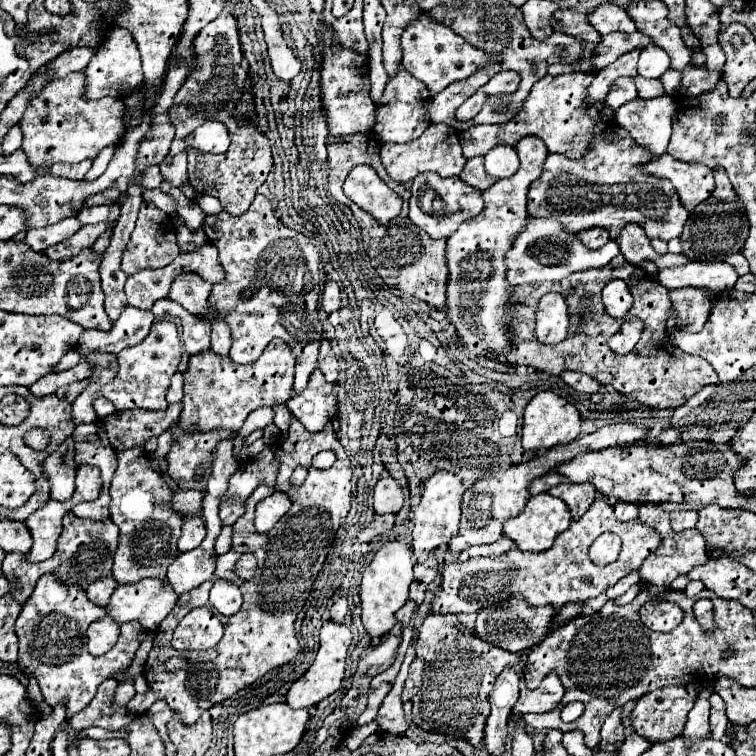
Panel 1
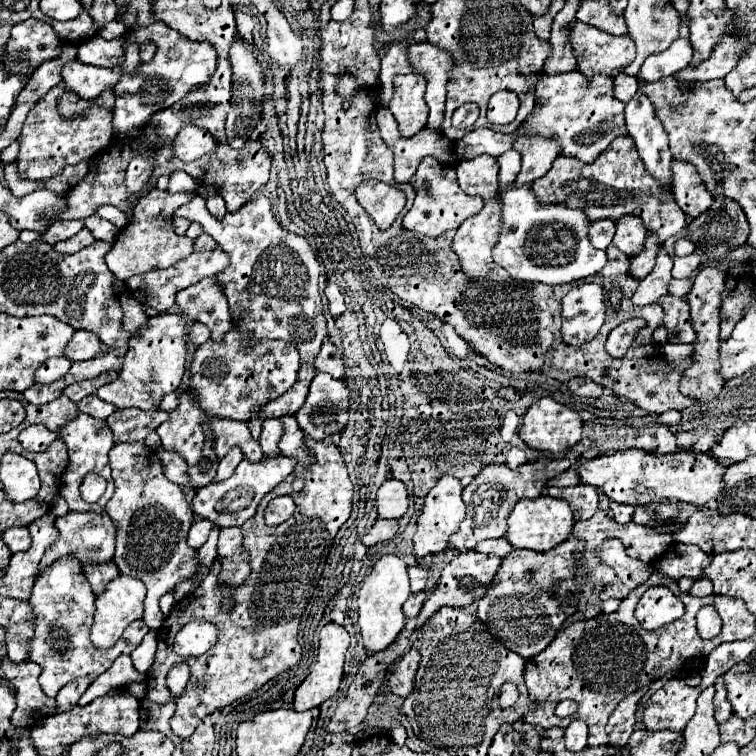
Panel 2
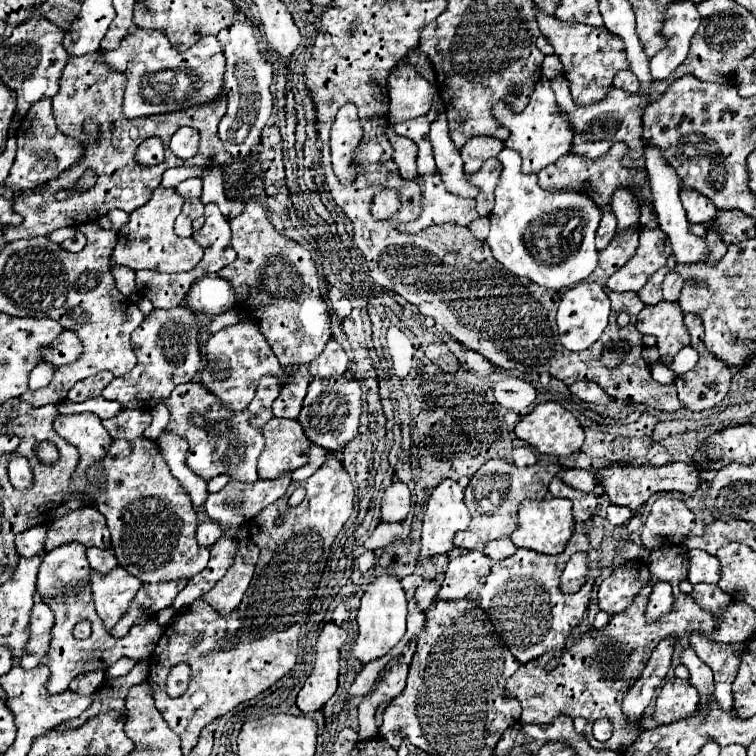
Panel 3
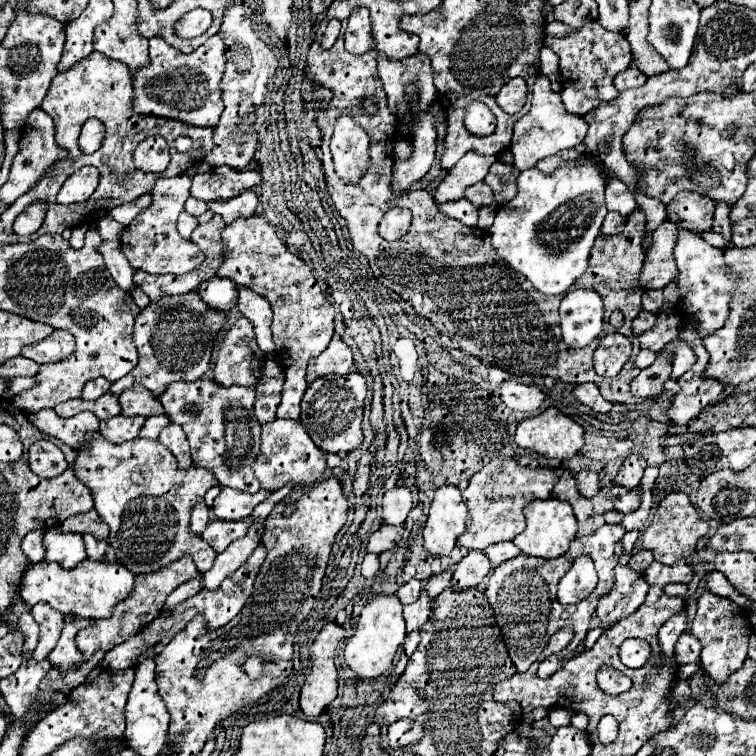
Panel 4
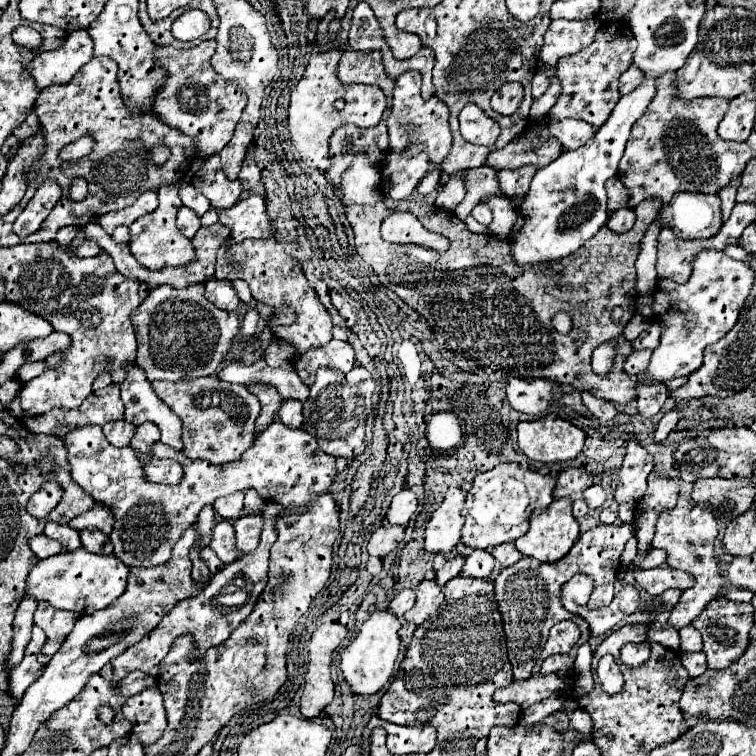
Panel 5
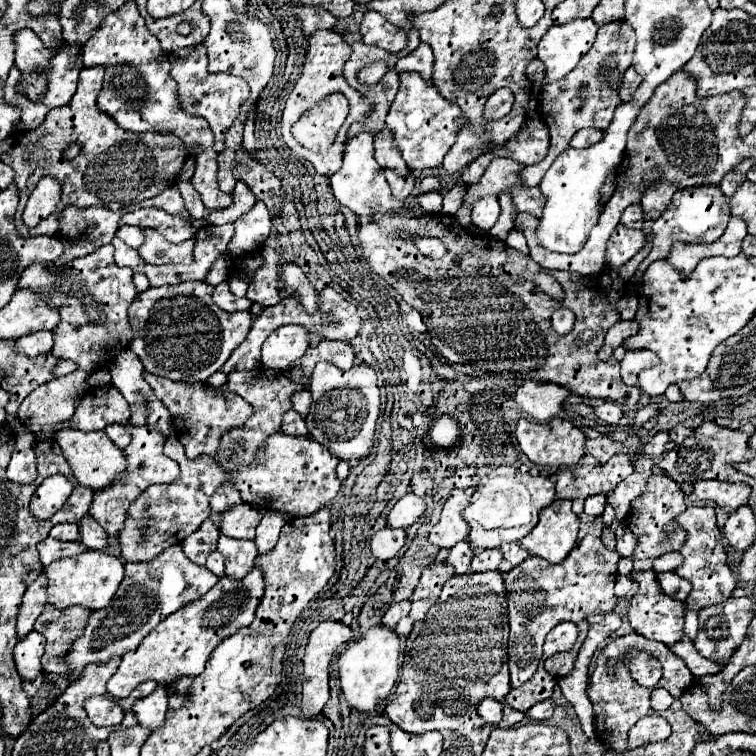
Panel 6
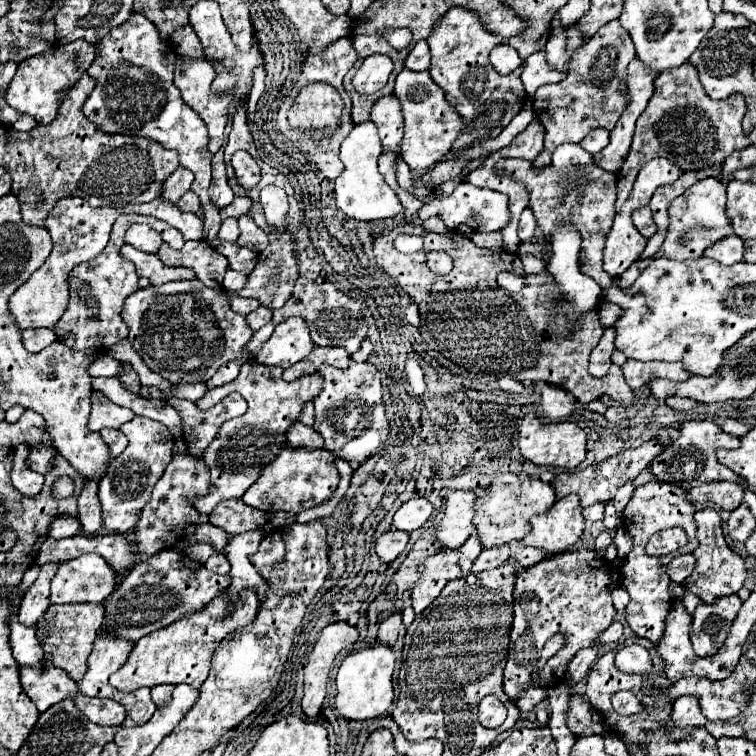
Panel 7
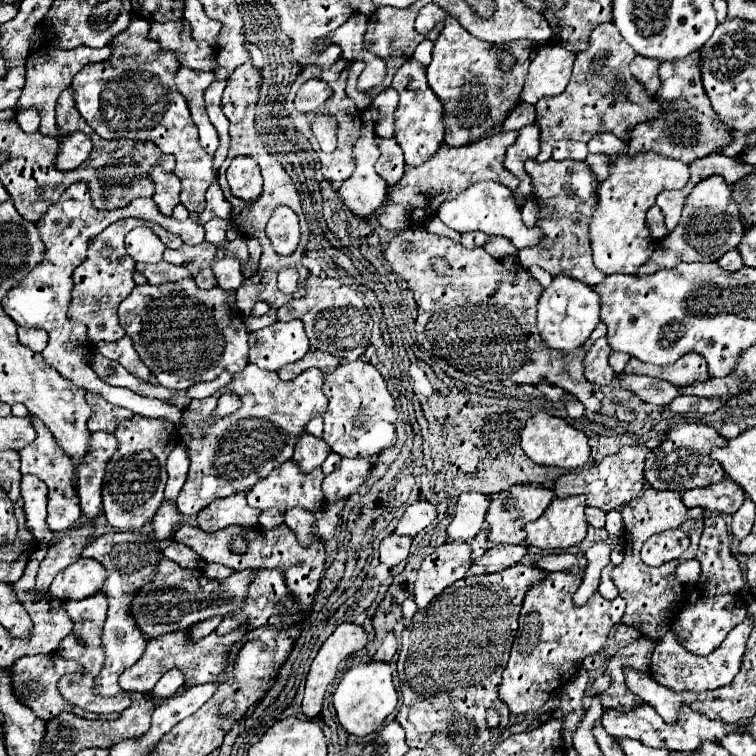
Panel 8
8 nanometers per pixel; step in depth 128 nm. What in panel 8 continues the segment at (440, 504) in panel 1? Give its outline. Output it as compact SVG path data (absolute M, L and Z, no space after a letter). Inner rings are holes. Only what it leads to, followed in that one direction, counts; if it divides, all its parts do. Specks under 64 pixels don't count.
M466 492L458 498L456 514L446 528L448 540L472 540L484 526L484 516L488 510L488 496L480 492Z

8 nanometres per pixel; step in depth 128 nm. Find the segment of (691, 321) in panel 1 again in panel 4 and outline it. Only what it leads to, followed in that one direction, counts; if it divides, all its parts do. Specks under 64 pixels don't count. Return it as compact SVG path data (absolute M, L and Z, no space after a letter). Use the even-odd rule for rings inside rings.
M642 310L642 312L634 318L634 322L632 322L632 332L634 332L634 334L642 334L642 332L650 330L650 328L654 326L654 322L656 322L656 316ZM659 352L652 366L641 370L639 375L631 382L631 393L638 398L656 398L658 394L662 394L664 392L664 382L670 378L672 358L673 356L670 354L666 357L662 352Z

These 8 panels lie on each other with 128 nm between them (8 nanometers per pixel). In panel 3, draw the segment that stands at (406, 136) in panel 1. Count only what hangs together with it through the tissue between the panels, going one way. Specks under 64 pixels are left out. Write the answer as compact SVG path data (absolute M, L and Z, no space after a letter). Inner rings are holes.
M400 62L390 70L386 88L390 96L388 118L392 124L424 116L432 106L432 94L436 94L436 86L408 62Z

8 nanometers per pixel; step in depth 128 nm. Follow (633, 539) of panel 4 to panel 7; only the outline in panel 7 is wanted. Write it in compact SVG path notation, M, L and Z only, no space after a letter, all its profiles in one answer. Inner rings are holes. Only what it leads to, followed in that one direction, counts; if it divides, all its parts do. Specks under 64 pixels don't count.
M618 528L614 534L614 546L618 550L618 558L624 558L632 550L632 538L626 534L624 528Z

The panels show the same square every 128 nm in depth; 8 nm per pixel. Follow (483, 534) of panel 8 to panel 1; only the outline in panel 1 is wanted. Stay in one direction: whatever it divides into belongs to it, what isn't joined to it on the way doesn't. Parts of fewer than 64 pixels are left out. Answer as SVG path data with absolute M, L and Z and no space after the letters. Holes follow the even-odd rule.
M408 600L408 602L396 612L398 622L404 624L404 626L408 626L408 624L410 624L410 618L412 618L412 614L414 614L414 610L416 610L416 602L414 602L414 600Z

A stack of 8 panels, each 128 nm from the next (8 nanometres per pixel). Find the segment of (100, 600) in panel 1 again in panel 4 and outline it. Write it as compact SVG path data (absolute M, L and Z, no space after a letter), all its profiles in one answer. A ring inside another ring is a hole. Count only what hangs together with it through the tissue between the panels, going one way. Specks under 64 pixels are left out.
M84 534L84 544L86 544L88 558L104 560L104 562L114 562L116 560L114 550L112 550L112 546L106 540L98 540L98 538L90 536L90 534Z

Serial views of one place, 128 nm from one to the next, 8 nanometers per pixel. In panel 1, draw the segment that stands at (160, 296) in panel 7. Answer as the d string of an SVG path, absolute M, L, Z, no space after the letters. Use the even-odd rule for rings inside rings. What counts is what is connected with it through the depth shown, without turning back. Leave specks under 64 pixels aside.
M160 320L152 324L150 334L136 346L120 352L120 372L110 384L88 384L88 388L76 398L72 404L74 422L94 422L92 400L103 396L110 400L118 410L126 408L144 408L144 410L165 410L168 408L166 392L170 386L170 378L176 374L176 368L182 358L182 344L179 340L176 322Z

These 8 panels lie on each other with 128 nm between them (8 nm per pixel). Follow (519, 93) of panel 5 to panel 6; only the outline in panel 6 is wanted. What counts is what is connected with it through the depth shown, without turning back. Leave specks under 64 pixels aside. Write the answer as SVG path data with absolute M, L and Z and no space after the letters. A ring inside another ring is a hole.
M504 88L496 90L496 92L488 98L488 102L486 102L484 118L486 118L486 120L500 120L500 118L504 118L504 116L510 112L512 102L514 102L514 96L512 96L510 90L504 90Z

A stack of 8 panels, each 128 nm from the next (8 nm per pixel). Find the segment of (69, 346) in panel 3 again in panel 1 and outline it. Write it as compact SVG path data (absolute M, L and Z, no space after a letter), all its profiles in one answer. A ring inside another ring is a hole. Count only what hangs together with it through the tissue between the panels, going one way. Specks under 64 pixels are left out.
M126 306L124 312L120 314L120 318L114 322L110 332L84 330L76 348L82 356L86 356L90 352L118 354L120 350L142 342L148 336L152 322L154 322L152 312L134 308L134 306Z

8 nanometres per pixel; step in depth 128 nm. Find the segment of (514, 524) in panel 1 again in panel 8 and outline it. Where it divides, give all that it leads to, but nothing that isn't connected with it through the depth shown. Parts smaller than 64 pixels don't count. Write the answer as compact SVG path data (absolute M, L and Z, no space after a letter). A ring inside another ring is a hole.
M570 496L570 498L554 498L546 512L526 526L526 542L530 546L542 550L556 550L576 546L586 538L586 498Z

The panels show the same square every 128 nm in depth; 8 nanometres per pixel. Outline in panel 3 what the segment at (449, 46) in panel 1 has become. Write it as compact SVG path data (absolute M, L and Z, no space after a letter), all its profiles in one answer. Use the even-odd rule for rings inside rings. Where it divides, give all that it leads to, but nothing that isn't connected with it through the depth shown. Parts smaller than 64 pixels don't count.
M440 108L440 118L430 128L430 142L434 148L436 168L440 172L440 178L444 182L446 190L450 190L452 194L462 196L462 198L476 198L480 188L470 184L464 178L460 154L454 150L454 144L450 142L450 136L448 136L448 122L446 122L444 108Z

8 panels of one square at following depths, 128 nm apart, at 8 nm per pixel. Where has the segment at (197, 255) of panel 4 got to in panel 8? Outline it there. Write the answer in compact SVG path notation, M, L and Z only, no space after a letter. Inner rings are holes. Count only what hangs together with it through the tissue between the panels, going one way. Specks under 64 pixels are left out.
M204 241L200 246L182 244L180 250L166 250L164 260L176 266L184 264L192 272L192 278L200 288L212 288L216 286L216 278L212 274L214 254L216 254L216 246Z

